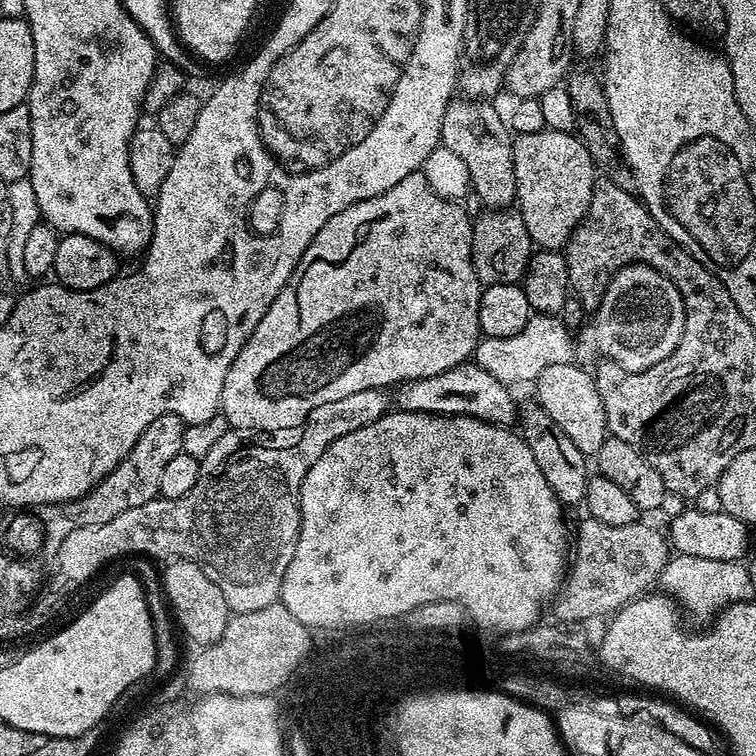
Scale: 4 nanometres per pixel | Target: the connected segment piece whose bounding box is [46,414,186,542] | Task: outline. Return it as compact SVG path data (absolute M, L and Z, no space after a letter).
M162 414L162 418L154 418L154 422L142 430L138 442L134 442L134 450L130 450L130 454L126 454L126 458L118 462L118 466L114 466L106 478L97 482L91 492L66 504L47 505L46 517L51 540L61 542L75 528L97 528L110 522L110 518L118 518L118 514L126 514L126 510L134 510L134 506L146 506L146 502L157 499L166 465L170 458L174 458L174 454L184 451L182 438L185 427L184 421L174 414Z

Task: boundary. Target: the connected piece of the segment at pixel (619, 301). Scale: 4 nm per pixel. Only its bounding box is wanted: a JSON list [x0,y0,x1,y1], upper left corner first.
[578,264,684,372]

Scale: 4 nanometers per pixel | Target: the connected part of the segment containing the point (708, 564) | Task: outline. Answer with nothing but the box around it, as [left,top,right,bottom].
[658,554,754,618]

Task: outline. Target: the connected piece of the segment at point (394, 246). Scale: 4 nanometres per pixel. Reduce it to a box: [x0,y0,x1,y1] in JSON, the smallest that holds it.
[220,172,482,434]

